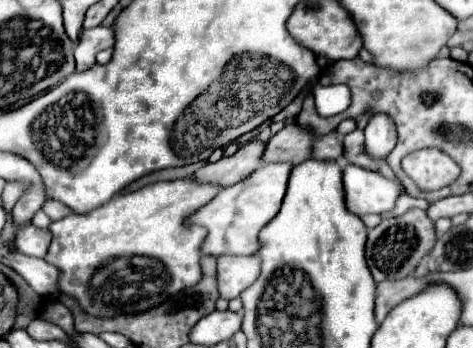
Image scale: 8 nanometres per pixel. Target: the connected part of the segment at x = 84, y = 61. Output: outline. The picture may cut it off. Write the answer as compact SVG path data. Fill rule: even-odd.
M96 26L92 30L84 30L80 36L80 42L74 50L76 56L76 70L86 70L94 64L94 58L100 50L114 46L114 28Z

